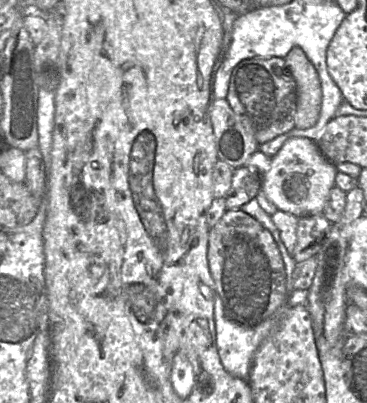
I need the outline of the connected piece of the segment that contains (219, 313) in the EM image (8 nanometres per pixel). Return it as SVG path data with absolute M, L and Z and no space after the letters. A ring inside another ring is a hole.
M219 295L214 301L214 321L216 344L221 363L231 375L248 380L254 355L275 328L274 320L266 320L260 325L249 328L236 326L225 317L223 302Z

